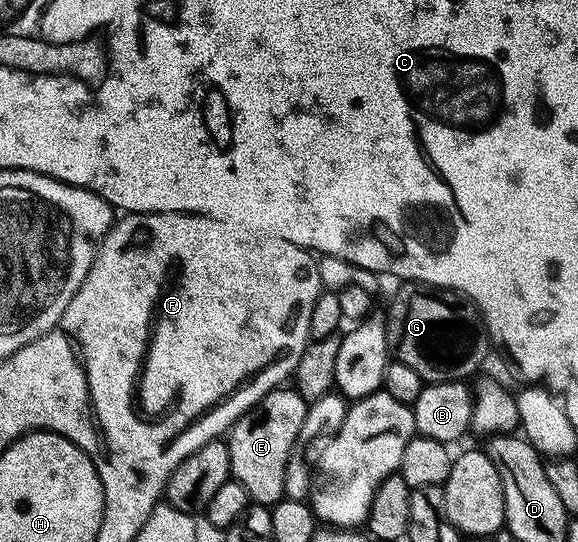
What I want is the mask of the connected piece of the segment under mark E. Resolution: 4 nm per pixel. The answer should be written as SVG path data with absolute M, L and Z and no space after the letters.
M296 390L272 392L233 425L226 443L234 480L248 491L253 504L275 506L285 499L287 463L307 420L309 405Z

